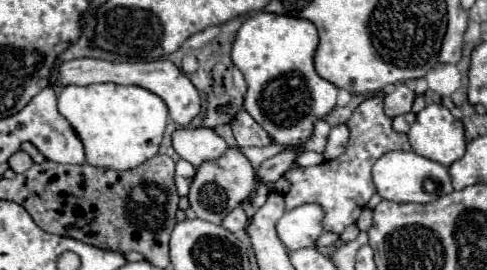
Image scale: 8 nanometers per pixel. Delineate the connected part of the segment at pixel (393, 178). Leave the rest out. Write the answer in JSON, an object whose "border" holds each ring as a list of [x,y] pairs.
{"border":[[[397,150],[397,152],[383,154],[373,166],[373,182],[375,182],[379,196],[385,200],[393,200],[393,202],[427,204],[427,202],[433,202],[433,200],[453,192],[449,170],[439,162],[427,160],[419,154],[415,154],[413,150],[409,150],[409,152]]]}

